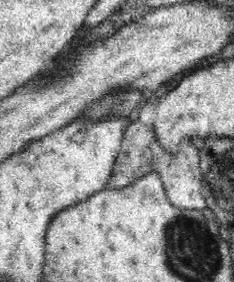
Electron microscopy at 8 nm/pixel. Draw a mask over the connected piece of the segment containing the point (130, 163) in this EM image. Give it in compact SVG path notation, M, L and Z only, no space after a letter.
M130 122L123 133L121 149L117 155L112 169L111 188L124 188L134 184L140 177L145 177L149 172L157 172L164 183L164 188L170 202L175 207L183 209L203 210L208 207L202 194L202 171L200 170L200 151L191 142L191 138L185 138L180 143L176 154L167 152L153 132L153 124L145 125L142 122Z

